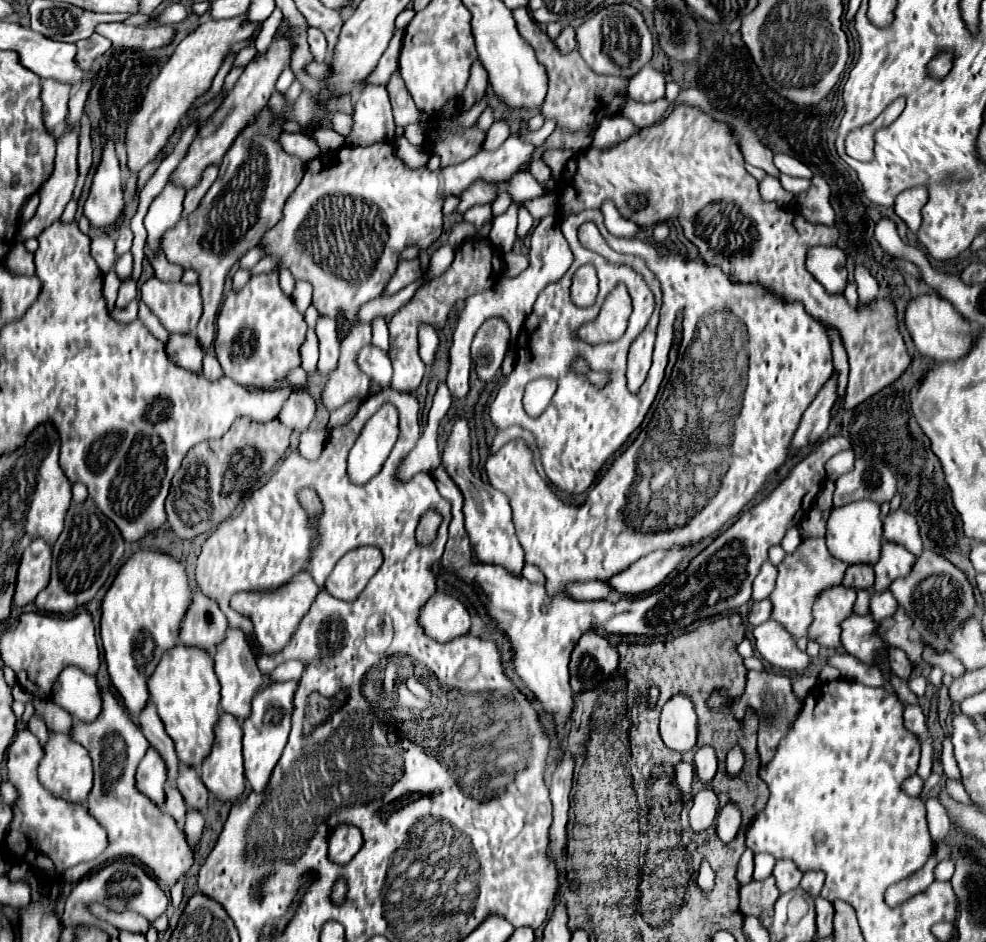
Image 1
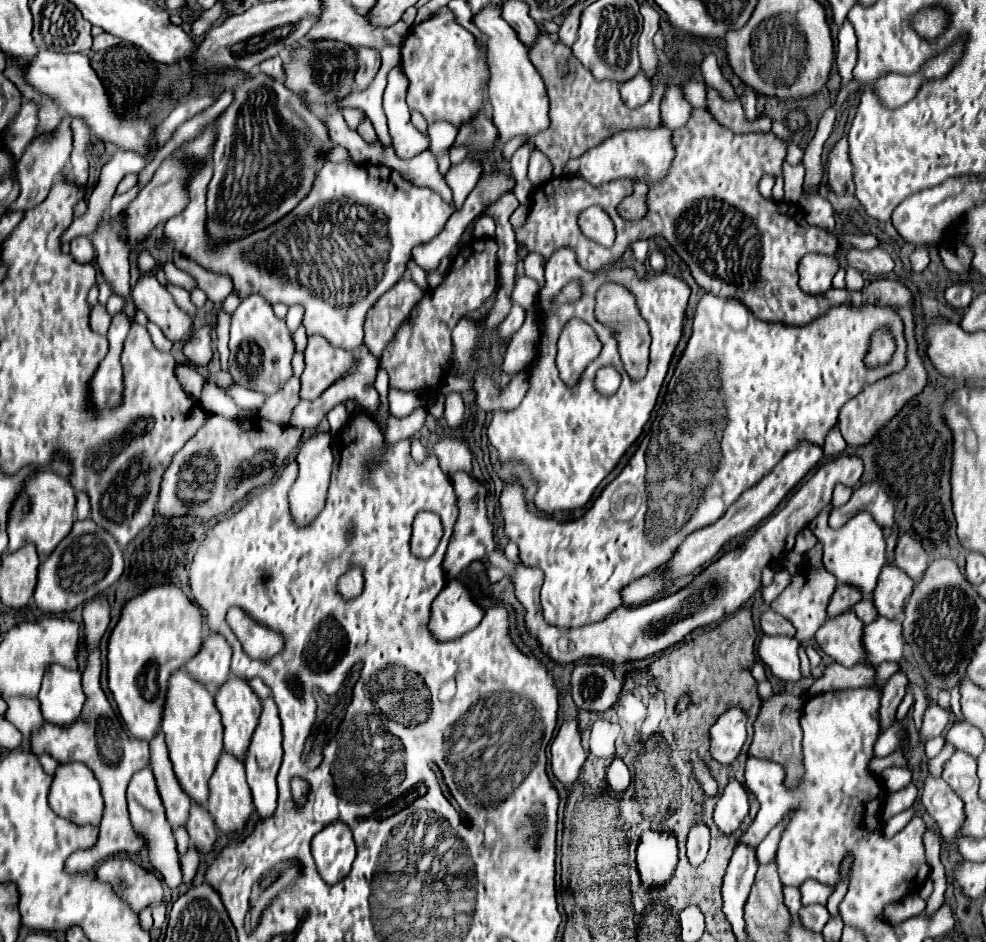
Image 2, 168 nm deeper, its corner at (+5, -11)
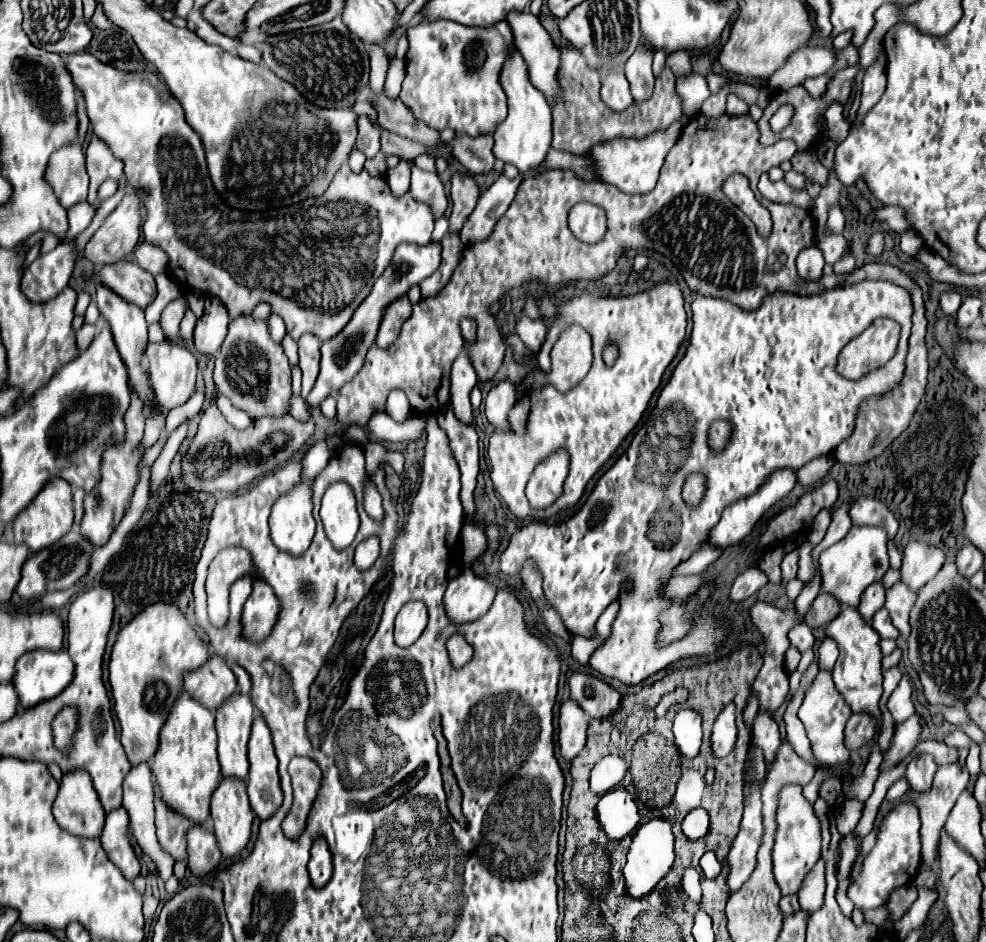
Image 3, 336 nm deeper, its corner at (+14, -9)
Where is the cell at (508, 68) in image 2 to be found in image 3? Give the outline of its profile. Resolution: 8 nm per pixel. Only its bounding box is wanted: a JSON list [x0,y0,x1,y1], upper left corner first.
[494,50,552,172]

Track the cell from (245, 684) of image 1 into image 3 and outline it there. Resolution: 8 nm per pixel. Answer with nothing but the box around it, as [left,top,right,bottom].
[214,692,254,780]

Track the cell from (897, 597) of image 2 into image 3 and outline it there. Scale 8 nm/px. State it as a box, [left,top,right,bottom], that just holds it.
[884,582,916,638]

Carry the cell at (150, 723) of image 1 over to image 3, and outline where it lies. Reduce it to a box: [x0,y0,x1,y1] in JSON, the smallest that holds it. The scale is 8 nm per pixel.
[154,786,194,860]

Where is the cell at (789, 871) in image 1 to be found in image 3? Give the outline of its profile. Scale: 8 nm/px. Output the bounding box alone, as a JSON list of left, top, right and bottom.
[780,894,800,916]

